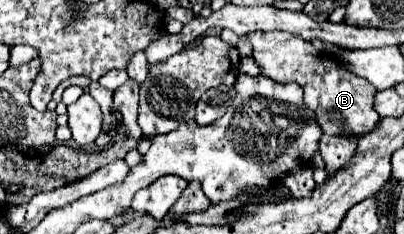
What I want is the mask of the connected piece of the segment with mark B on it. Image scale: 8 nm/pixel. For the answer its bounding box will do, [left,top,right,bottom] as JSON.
[245,31,381,137]

